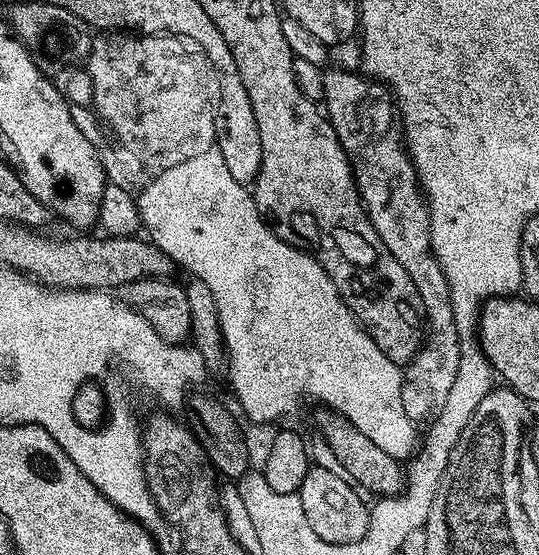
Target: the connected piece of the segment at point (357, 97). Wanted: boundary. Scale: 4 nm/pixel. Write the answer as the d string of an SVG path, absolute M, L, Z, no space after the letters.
M329 68L324 73L324 95L322 109L328 121L338 135L338 143L346 151L352 162L352 174L360 192L366 215L370 223L374 223L374 231L378 231L378 239L386 243L386 251L402 263L406 275L410 275L410 283L414 283L419 308L426 318L426 336L420 350L412 356L412 360L403 366L404 382L400 388L402 395L402 411L414 422L431 422L438 416L446 403L446 395L450 395L450 387L454 387L454 375L458 375L460 362L460 333L454 323L454 311L450 299L450 283L438 263L432 250L430 239L430 219L428 203L416 180L416 168L412 166L412 158L408 156L404 130L398 120L398 106L387 85L359 72L347 73L344 69Z

